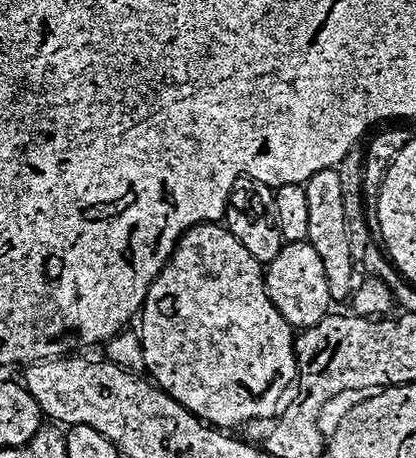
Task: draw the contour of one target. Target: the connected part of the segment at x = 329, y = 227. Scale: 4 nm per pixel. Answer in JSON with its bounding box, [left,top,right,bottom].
[303,168,358,303]

